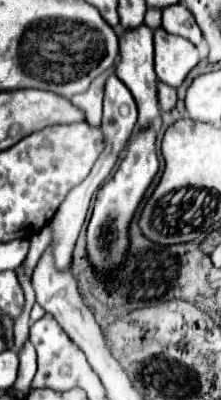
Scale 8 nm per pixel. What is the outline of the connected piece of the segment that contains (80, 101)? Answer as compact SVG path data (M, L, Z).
M107 70L107 74L101 74L99 78L95 78L95 82L89 86L87 92L83 94L77 94L71 98L73 106L77 106L79 110L83 110L85 114L85 122L89 122L91 126L99 128L101 126L101 100L103 100L103 86L105 86L105 80L107 76L113 72Z

